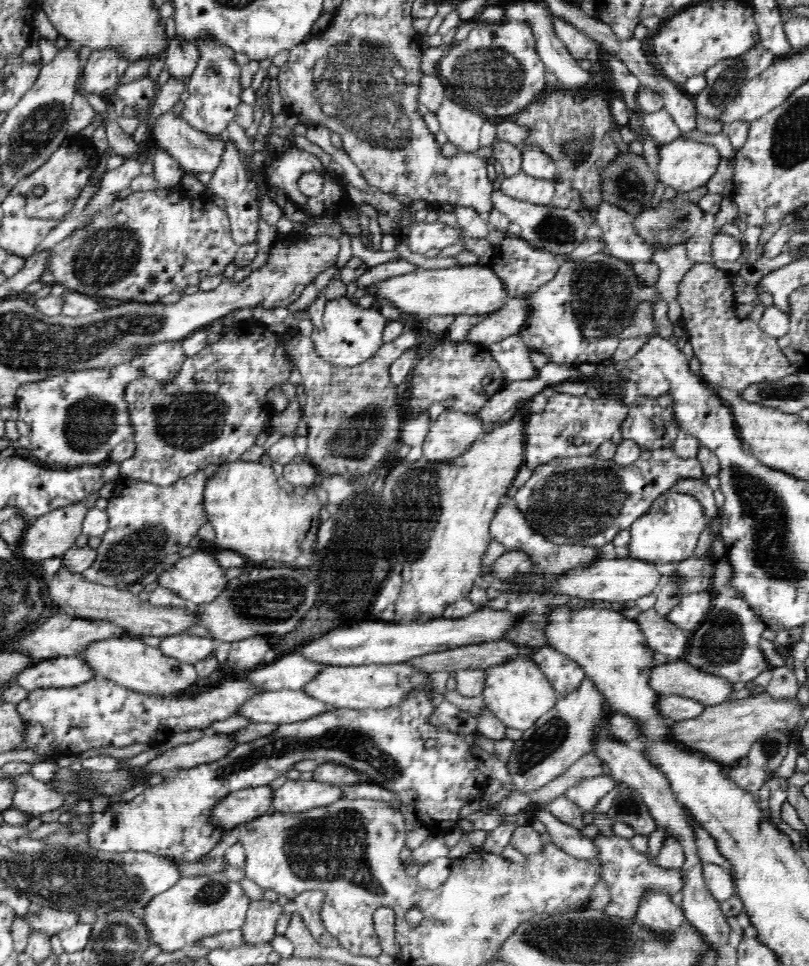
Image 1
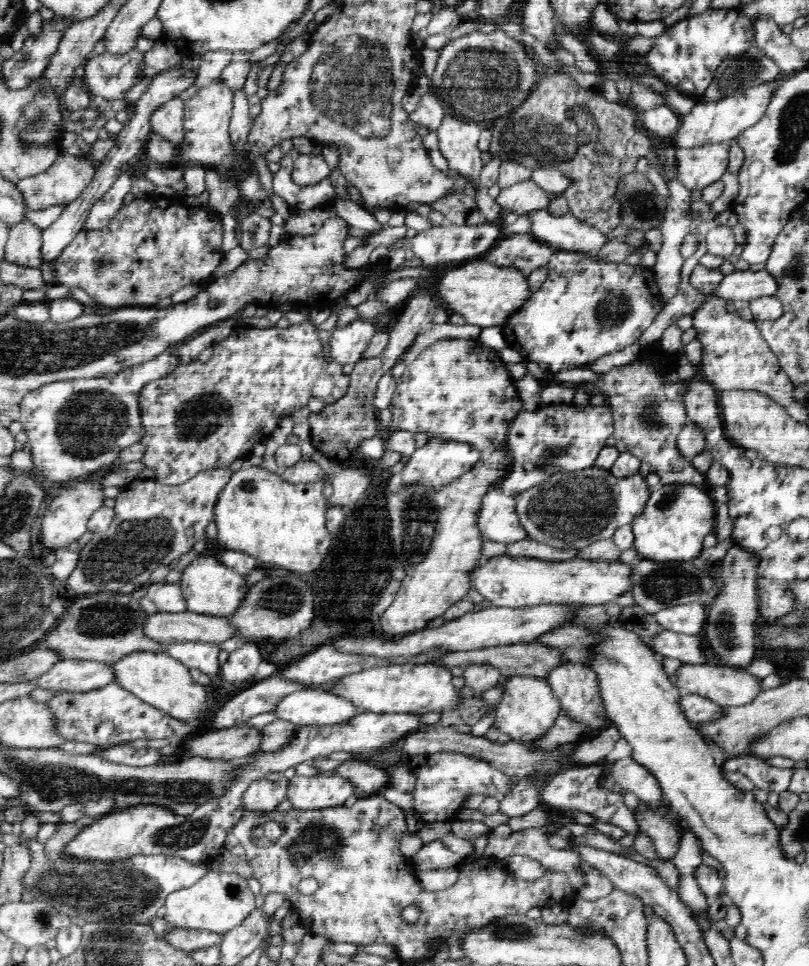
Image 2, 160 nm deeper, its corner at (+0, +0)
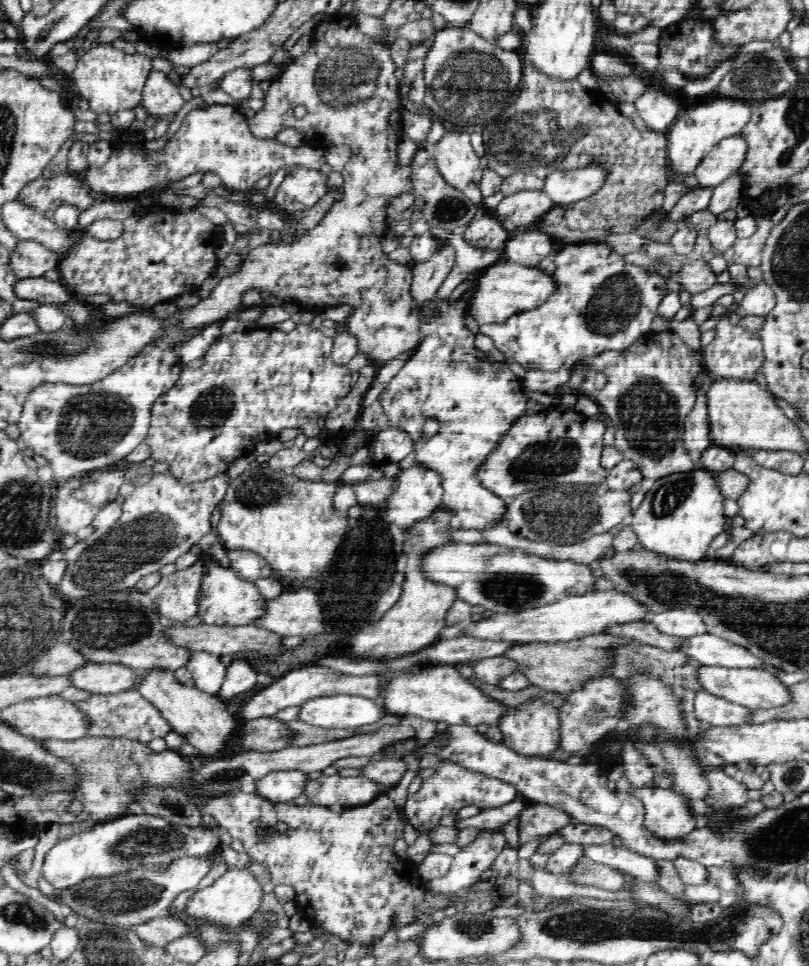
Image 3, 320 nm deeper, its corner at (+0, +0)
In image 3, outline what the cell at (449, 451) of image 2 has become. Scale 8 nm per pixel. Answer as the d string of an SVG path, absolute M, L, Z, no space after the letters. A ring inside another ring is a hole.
M417 463L413 464L395 476L395 488L387 500L388 506L383 516L384 526L388 529L390 526L398 526L400 530L408 530L408 526L424 520L426 516L430 516L440 506L442 495L443 488L440 475L435 470L430 470Z

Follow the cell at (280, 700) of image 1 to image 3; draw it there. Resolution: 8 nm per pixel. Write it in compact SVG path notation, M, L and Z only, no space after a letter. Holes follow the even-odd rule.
M326 695L302 702L300 720L327 729L374 724L384 714L379 702L360 695Z

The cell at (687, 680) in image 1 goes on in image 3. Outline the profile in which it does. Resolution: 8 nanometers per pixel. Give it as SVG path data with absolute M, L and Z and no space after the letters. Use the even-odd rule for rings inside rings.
M702 666L698 677L703 690L728 702L746 706L749 709L770 709L790 702L790 690L773 674L763 669L725 668L720 666Z

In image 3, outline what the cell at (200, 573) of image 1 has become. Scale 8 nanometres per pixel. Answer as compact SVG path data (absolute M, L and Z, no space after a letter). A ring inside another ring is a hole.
M216 560L204 566L200 586L199 614L206 625L236 627L254 625L267 610L267 599L260 594L253 582L240 578L229 567L222 567Z

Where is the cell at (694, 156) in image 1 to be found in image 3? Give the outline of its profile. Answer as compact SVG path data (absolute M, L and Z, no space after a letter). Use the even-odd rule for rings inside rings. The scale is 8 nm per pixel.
M741 134L722 140L699 163L694 173L695 185L712 189L719 186L741 169L747 151L746 140Z

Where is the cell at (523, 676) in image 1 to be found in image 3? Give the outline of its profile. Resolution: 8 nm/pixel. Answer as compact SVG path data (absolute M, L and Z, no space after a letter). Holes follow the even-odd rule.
M532 698L514 707L514 711L500 718L498 728L502 731L503 744L509 750L524 757L546 757L557 750L561 743L558 707L541 698Z

